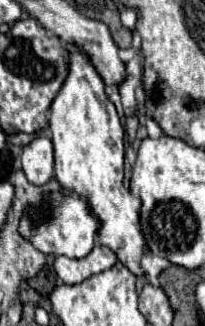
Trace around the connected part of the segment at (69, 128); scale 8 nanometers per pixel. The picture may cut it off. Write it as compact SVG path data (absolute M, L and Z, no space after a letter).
M71 50L69 56L69 76L57 94L57 98L51 104L51 116L49 116L49 130L51 140L55 146L55 178L61 184L63 190L69 190L81 198L87 200L91 214L99 220L99 232L97 242L111 248L119 262L127 266L135 276L145 276L145 268L141 266L141 258L149 254L149 248L145 244L141 222L139 222L139 208L141 200L135 198L129 188L123 186L123 126L119 122L117 110L111 104L111 100L105 94L105 84L95 70L91 70L91 62L79 54L79 50Z

